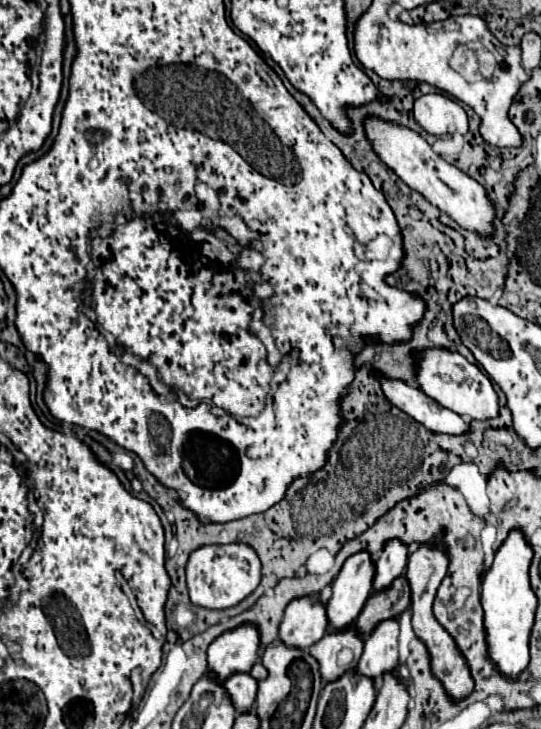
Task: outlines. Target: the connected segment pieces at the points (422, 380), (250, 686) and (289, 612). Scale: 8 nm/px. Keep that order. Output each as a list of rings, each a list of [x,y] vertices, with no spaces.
[[[425,348],[415,352],[413,360],[417,366],[415,380],[419,388],[443,408],[475,420],[487,420],[499,414],[497,392],[493,390],[491,380],[479,370],[479,366],[467,362],[467,358],[463,358],[459,352],[451,352],[447,348]]]
[[[237,672],[237,676],[229,676],[229,680],[225,680],[225,690],[229,692],[237,712],[247,712],[253,708],[257,696],[257,684],[259,682],[247,672]]]
[[[297,596],[285,608],[285,616],[279,626],[279,638],[287,646],[309,648],[325,636],[325,624],[329,624],[329,618],[325,616],[325,602],[319,596]]]

